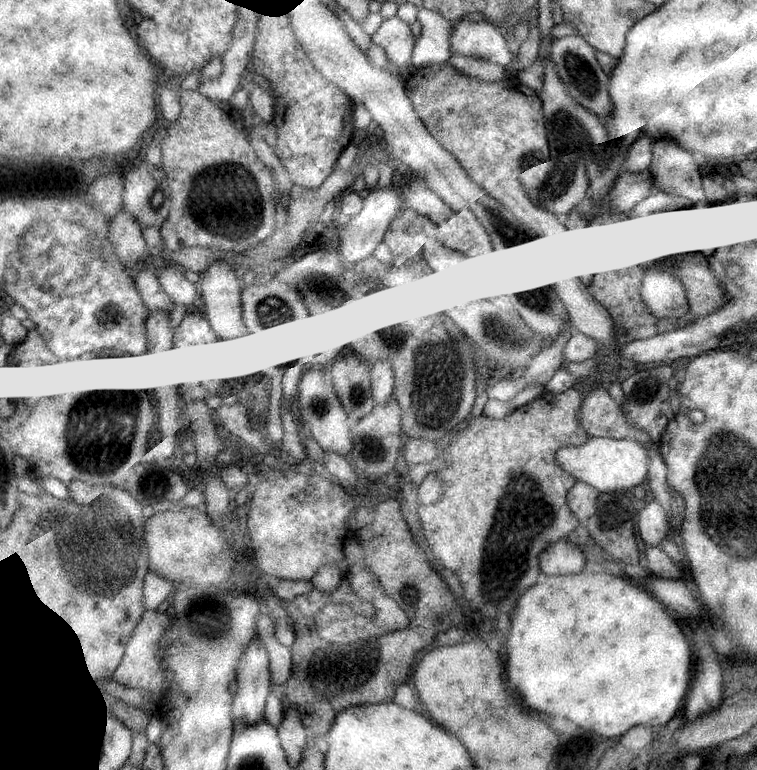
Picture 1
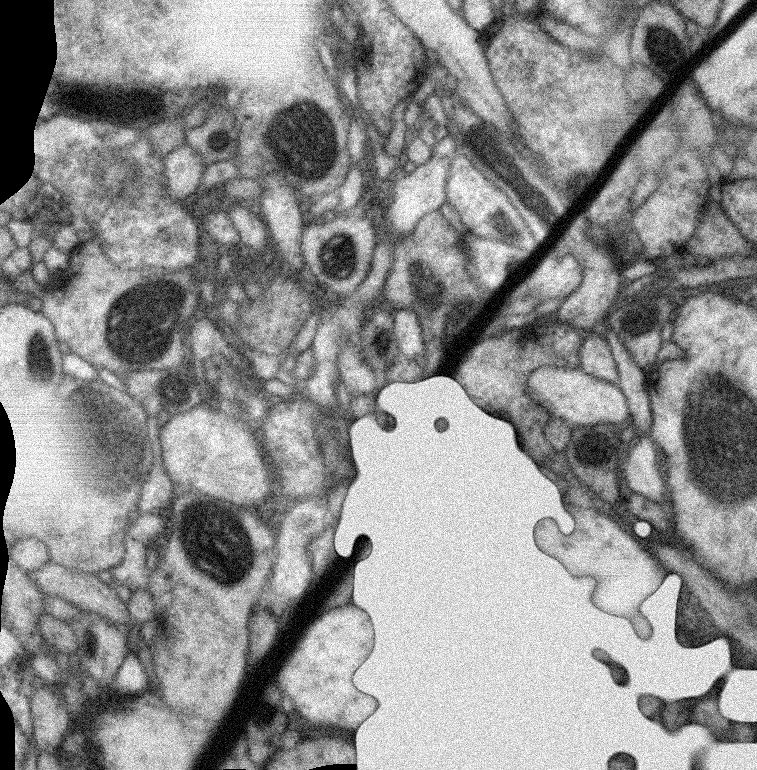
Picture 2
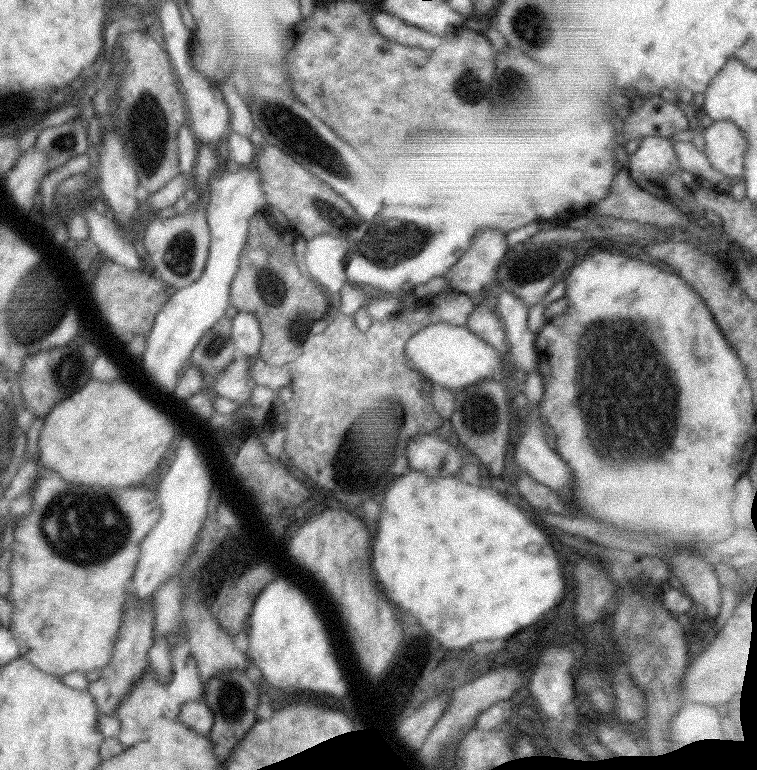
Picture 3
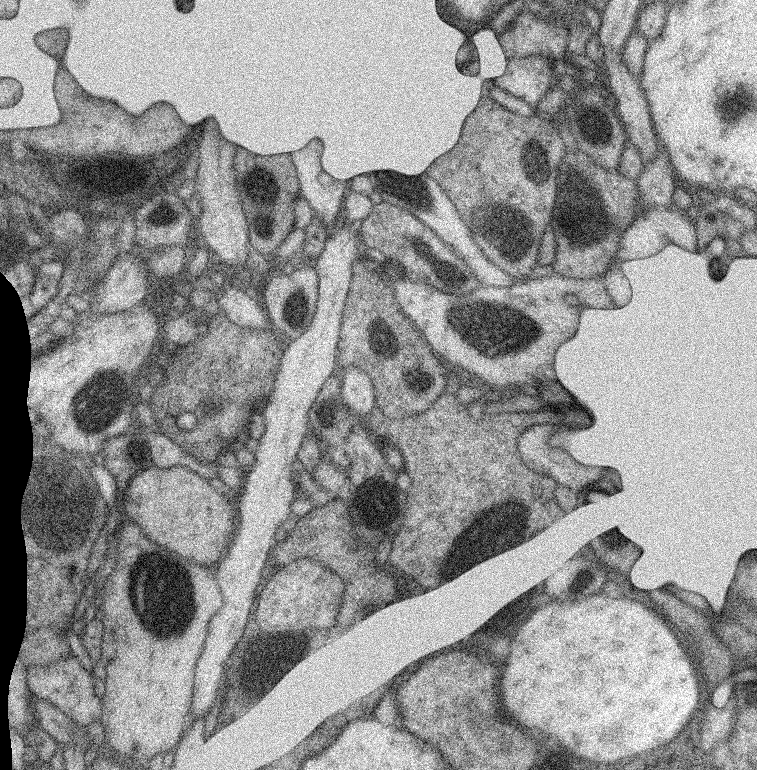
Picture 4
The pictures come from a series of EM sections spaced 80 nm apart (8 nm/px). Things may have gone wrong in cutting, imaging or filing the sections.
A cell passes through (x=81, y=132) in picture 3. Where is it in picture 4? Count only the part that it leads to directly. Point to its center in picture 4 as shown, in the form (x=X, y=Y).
(x=163, y=220)

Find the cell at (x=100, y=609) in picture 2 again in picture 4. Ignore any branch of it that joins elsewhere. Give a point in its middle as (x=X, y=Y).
(x=45, y=647)

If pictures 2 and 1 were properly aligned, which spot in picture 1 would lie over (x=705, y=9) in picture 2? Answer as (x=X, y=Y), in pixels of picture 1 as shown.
(x=617, y=41)

